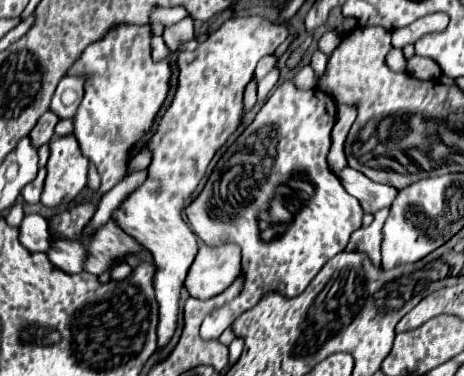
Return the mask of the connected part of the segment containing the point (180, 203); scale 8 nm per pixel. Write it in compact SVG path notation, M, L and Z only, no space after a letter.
M240 16L226 20L214 34L200 42L194 52L180 52L176 60L178 86L172 104L158 118L158 126L150 136L154 146L150 142L146 144L148 150L152 148L154 162L154 172L150 168L148 174L150 184L142 184L138 200L130 196L112 212L112 220L154 256L158 268L154 288L160 304L158 346L164 346L174 334L180 290L198 252L198 240L182 220L184 202L204 178L214 154L238 128L242 116L242 94L254 76L258 60L272 54L286 38L286 26L274 24L264 16Z

